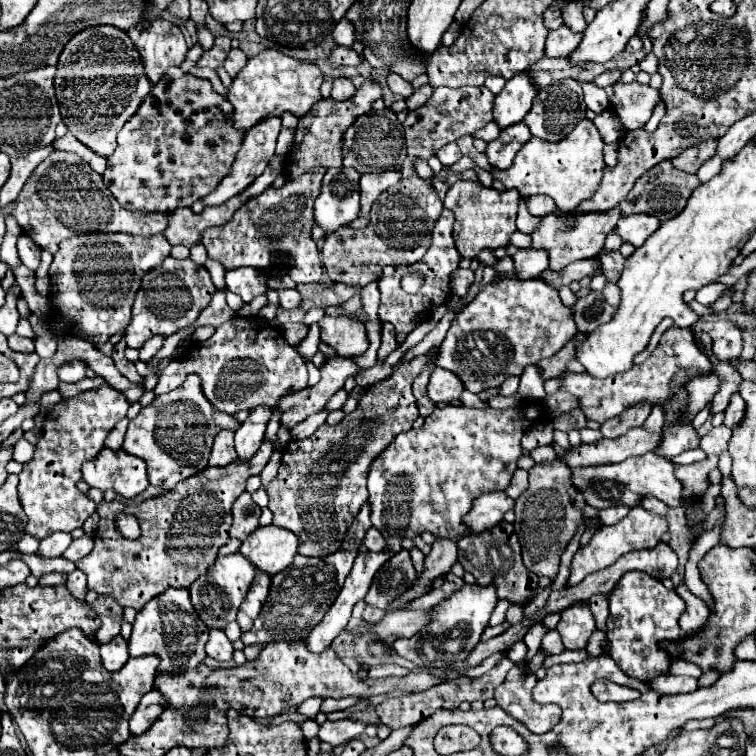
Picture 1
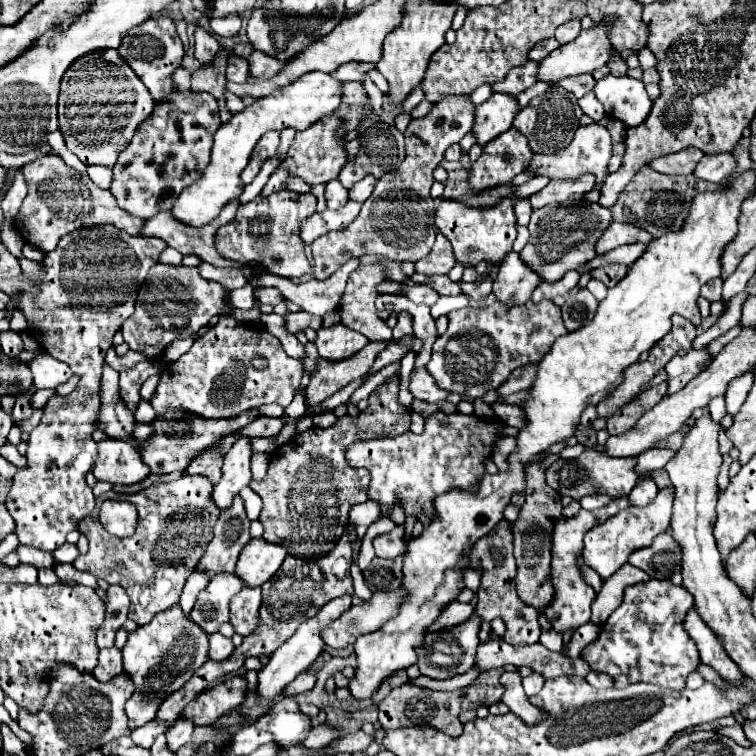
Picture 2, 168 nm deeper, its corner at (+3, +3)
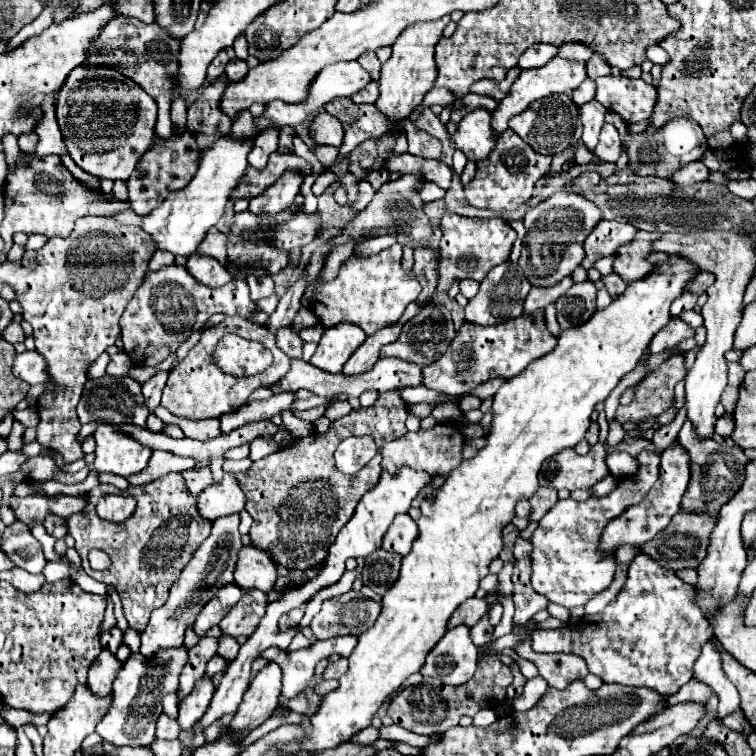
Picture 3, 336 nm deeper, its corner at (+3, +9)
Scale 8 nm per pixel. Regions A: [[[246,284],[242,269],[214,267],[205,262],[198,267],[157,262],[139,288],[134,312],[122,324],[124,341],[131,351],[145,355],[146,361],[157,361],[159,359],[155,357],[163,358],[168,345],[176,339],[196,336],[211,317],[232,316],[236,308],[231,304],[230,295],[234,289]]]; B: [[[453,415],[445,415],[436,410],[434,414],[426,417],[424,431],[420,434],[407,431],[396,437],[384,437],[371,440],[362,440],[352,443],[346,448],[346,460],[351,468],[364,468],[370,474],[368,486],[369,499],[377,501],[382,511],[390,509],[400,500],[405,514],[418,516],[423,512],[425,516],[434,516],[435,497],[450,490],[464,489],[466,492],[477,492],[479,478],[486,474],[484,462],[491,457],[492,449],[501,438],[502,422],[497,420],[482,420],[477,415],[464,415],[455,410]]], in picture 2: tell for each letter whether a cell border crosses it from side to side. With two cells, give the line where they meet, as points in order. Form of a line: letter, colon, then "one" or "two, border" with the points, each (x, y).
A: two, border (198, 267), (198, 272), (202, 276), (208, 280), (218, 282), (225, 289), (231, 291)
B: one

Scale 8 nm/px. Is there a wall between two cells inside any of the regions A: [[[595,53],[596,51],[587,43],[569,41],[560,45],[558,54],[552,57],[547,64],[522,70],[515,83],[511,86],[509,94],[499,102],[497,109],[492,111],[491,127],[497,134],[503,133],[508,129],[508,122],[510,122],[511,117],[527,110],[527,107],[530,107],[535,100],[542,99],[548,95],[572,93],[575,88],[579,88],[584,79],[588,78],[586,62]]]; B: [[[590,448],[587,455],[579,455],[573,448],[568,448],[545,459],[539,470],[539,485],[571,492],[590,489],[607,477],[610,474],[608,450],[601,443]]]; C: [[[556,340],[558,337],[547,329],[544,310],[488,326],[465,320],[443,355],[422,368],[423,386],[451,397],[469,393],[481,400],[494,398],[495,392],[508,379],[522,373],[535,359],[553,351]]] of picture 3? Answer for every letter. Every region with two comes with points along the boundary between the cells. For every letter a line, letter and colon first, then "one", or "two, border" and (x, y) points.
A: two, border (557, 54), (565, 58), (585, 62)
B: one
C: two, border (507, 379), (504, 377), (491, 378), (468, 392)

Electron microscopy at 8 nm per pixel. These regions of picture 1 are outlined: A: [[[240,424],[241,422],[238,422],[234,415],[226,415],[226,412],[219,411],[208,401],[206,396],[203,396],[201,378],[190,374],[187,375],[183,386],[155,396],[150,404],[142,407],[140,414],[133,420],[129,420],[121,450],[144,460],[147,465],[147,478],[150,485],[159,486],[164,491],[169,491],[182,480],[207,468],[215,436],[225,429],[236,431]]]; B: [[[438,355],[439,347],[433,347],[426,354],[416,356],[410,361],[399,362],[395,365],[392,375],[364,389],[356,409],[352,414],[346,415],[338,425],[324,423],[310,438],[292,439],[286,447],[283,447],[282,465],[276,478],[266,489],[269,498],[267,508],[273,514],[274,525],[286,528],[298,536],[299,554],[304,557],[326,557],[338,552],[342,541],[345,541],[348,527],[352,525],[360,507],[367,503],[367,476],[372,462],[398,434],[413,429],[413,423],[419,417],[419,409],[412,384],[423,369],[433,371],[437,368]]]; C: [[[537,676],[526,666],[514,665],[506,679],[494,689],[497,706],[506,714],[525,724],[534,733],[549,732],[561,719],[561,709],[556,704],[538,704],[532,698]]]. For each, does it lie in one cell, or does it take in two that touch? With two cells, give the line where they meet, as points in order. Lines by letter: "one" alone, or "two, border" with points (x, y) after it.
A: one
B: one
C: one

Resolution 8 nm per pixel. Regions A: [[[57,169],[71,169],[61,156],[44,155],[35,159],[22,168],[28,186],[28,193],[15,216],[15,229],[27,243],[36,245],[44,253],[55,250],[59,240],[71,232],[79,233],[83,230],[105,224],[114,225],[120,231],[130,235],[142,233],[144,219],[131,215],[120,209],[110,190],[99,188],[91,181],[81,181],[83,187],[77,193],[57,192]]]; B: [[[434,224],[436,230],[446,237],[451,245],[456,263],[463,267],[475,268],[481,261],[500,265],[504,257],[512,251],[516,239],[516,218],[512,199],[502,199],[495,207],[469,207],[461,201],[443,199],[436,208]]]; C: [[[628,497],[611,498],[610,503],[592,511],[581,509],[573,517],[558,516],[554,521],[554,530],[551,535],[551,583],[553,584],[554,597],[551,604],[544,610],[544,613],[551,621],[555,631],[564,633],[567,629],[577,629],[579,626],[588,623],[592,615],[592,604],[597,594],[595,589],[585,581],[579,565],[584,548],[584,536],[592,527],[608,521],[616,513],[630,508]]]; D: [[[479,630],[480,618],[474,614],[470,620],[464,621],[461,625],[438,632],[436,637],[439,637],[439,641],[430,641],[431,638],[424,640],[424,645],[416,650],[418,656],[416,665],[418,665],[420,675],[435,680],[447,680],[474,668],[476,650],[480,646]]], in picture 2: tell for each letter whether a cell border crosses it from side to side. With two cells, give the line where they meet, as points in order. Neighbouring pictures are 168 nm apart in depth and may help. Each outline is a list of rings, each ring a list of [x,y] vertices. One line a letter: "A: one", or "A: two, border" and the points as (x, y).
A: one
B: one
C: one
D: one

